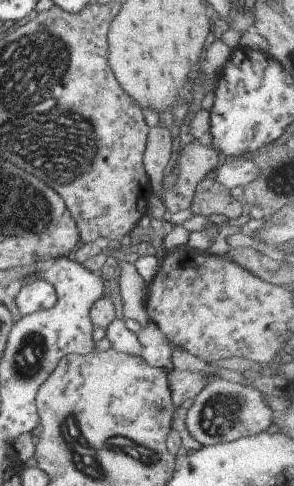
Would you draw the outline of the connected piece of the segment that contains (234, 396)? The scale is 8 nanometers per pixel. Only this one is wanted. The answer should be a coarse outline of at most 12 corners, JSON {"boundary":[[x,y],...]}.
{"boundary":[[212,379],[184,427],[202,446],[265,432],[266,394]]}

